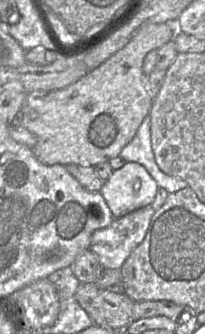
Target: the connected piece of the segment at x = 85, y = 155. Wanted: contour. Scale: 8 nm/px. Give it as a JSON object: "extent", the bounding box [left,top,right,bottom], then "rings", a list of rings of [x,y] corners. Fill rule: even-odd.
{"extent":[21,22,177,166],"rings":[[[176,22],[173,23],[152,23],[143,25],[131,38],[131,40],[119,51],[113,54],[109,59],[103,62],[100,66],[92,71],[89,71],[86,75],[81,77],[78,81],[69,86],[50,91],[47,94],[29,94],[25,105],[21,108],[23,111],[23,120],[21,125],[30,131],[36,137],[36,144],[32,147],[32,151],[35,157],[43,164],[46,165],[68,165],[79,164],[83,166],[96,166],[100,163],[109,162],[112,158],[119,156],[121,150],[132,140],[136,131],[138,130],[143,119],[149,115],[150,108],[152,106],[152,98],[148,94],[148,76],[142,71],[142,63],[144,57],[149,51],[157,50],[165,43],[172,40],[177,33]]]}

